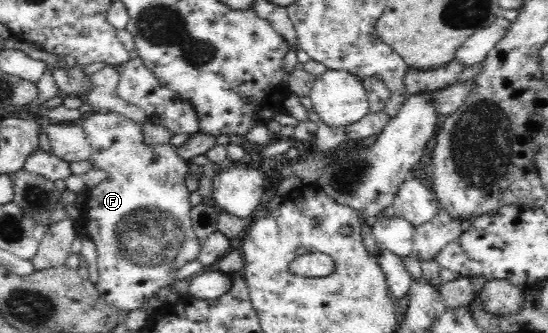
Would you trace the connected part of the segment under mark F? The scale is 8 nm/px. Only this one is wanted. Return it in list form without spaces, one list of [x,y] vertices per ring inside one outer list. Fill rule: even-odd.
[[[94,112],[83,120],[82,126],[92,145],[93,151],[89,156],[92,168],[105,170],[108,176],[85,193],[85,206],[81,212],[87,237],[94,242],[98,253],[99,277],[95,285],[110,306],[130,312],[143,308],[160,288],[175,282],[176,272],[184,264],[199,258],[201,243],[208,234],[217,231],[219,213],[204,201],[194,207],[190,204],[191,193],[186,187],[189,161],[180,158],[176,146],[167,141],[164,144],[144,144],[141,125],[115,112]]]

